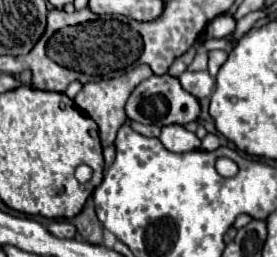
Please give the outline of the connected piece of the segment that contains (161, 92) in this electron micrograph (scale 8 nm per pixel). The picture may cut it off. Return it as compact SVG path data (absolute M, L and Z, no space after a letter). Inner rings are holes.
M162 74L162 76L150 76L144 82L140 82L134 92L128 98L126 104L126 114L130 120L142 122L142 124L154 124L154 126L170 126L170 124L188 124L188 122L196 122L200 116L200 102L186 92L180 86L180 80L170 76L170 74Z

